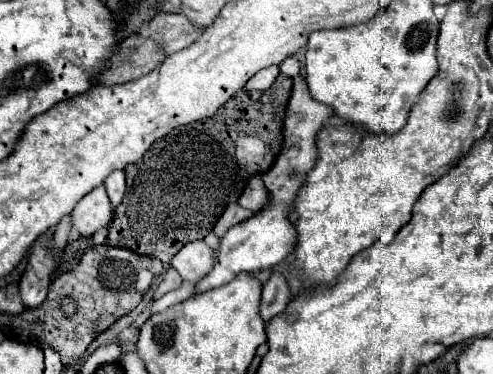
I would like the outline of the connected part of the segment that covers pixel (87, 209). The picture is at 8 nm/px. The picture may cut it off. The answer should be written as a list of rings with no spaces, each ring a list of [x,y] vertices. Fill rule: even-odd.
[[[98,185],[84,199],[80,199],[72,211],[72,217],[74,229],[82,237],[92,237],[98,229],[108,225],[112,219],[112,207],[104,185]]]

